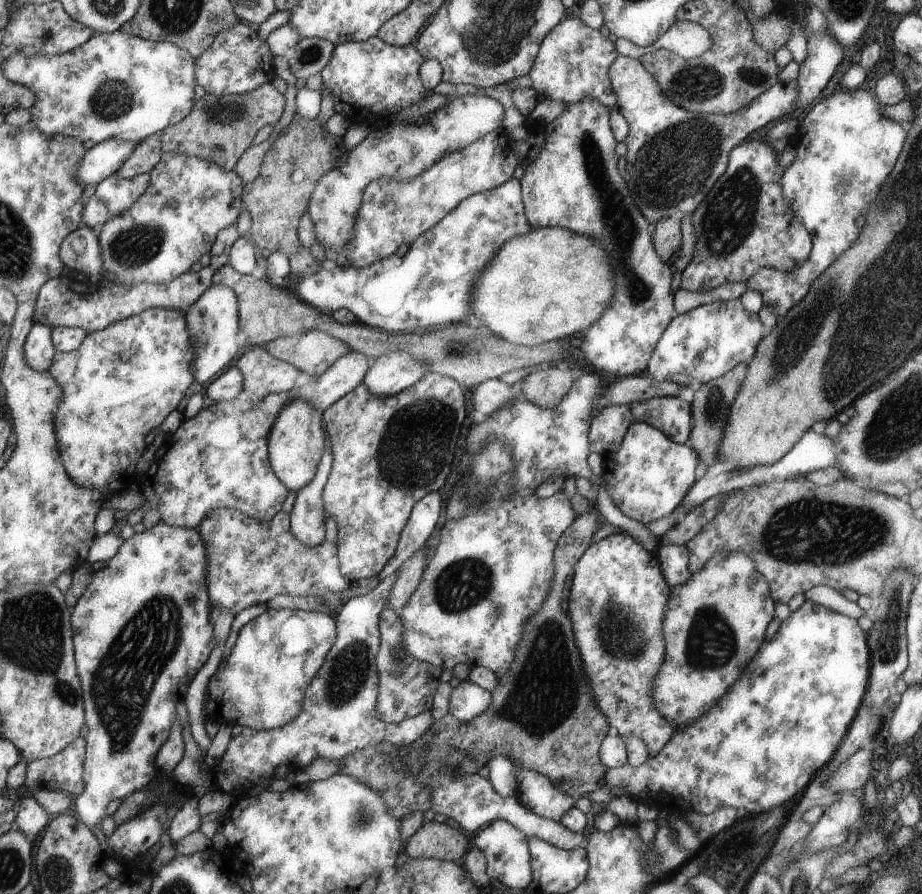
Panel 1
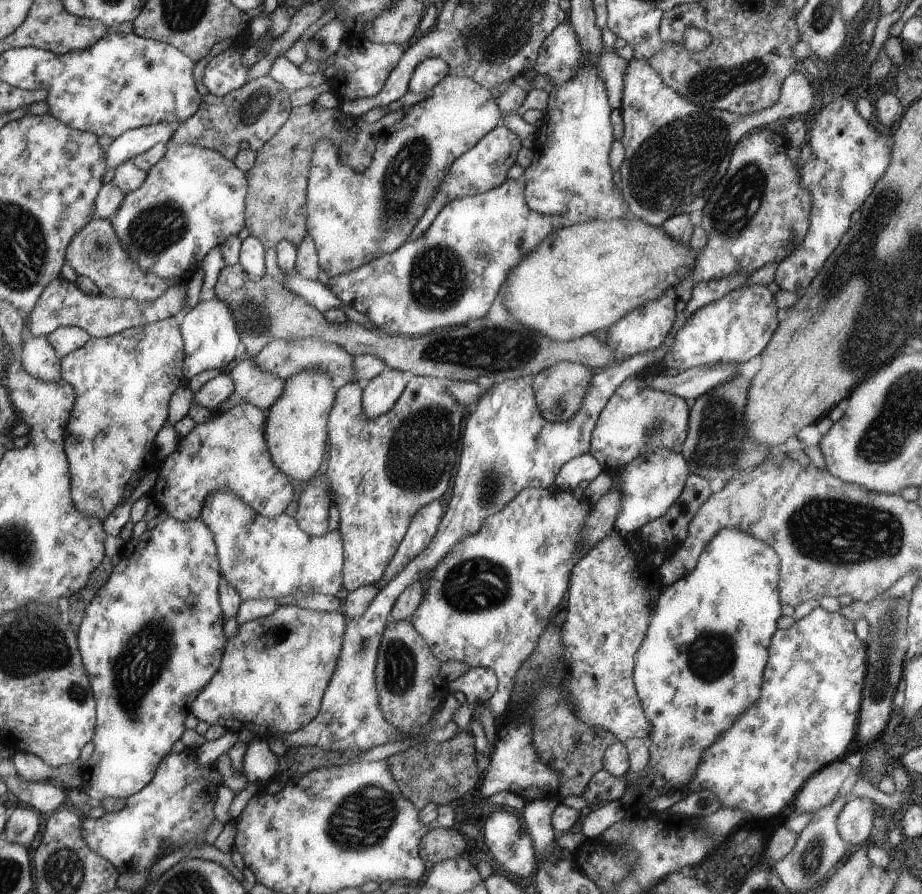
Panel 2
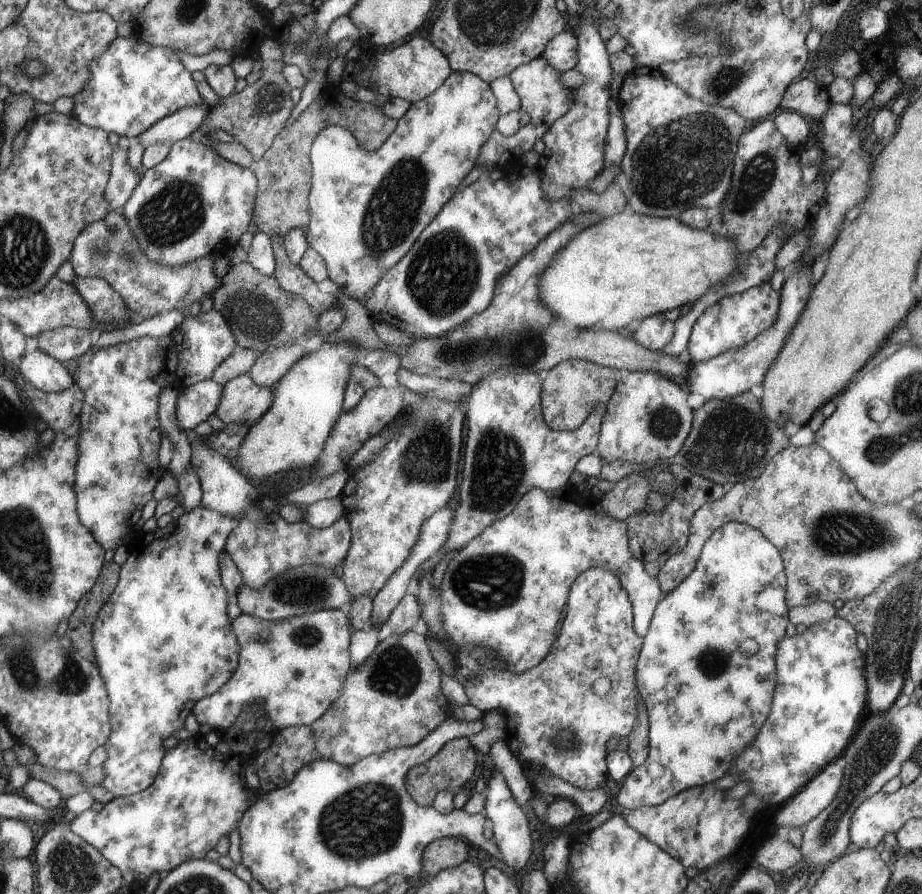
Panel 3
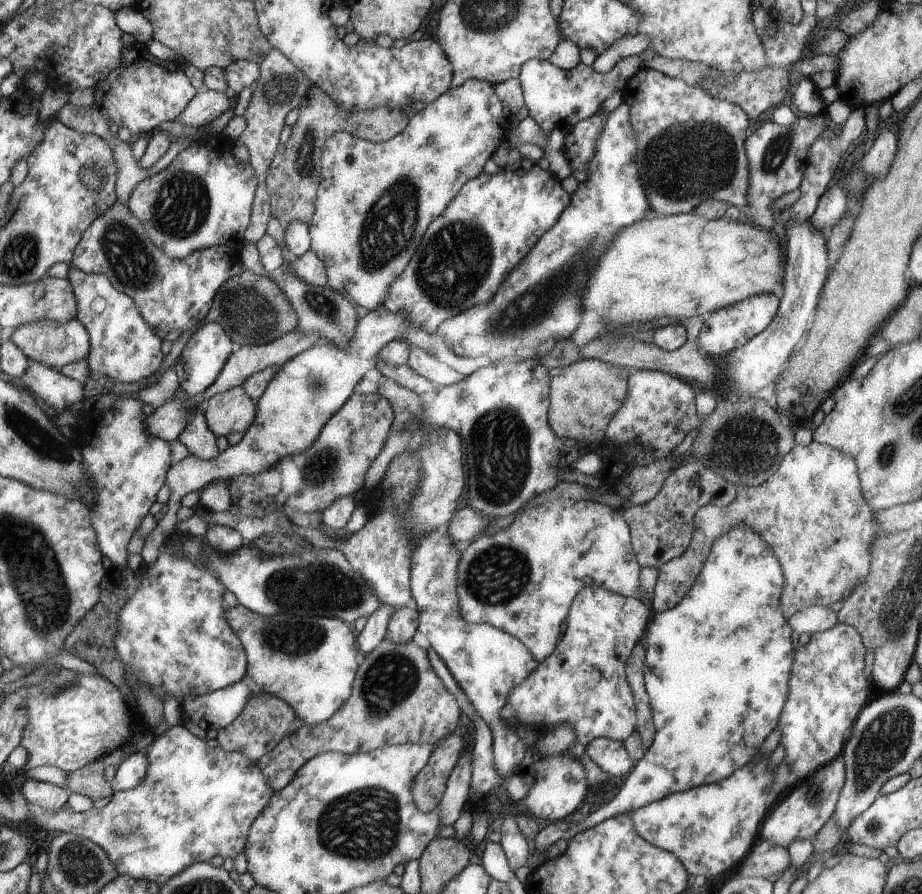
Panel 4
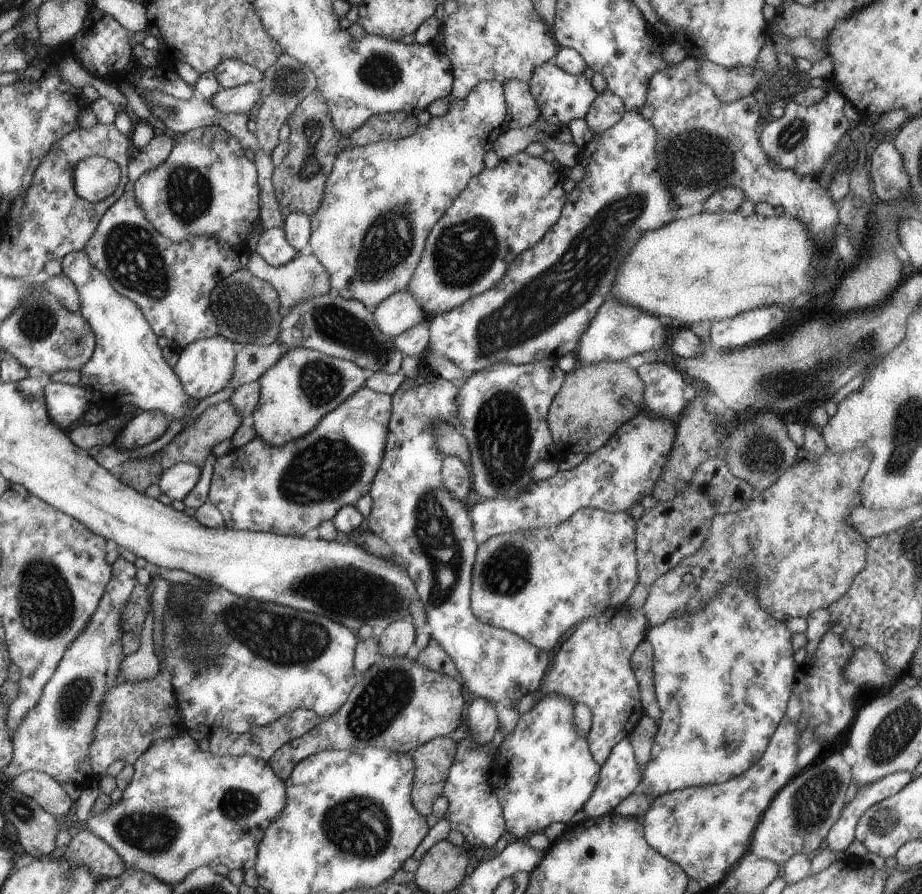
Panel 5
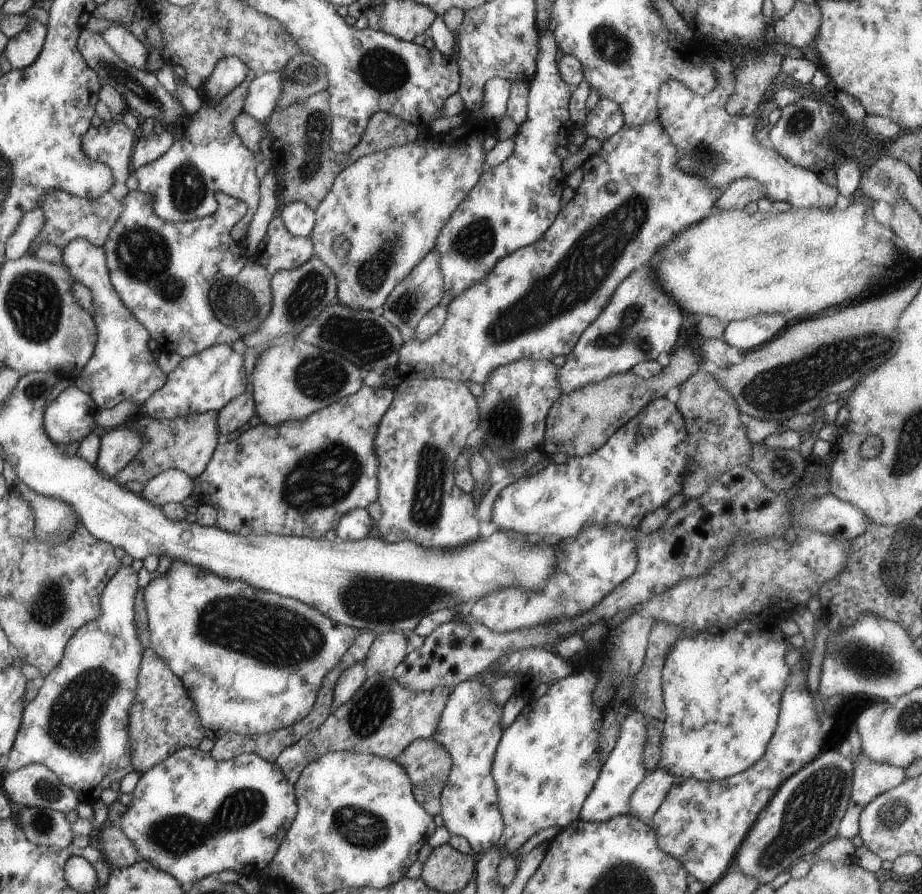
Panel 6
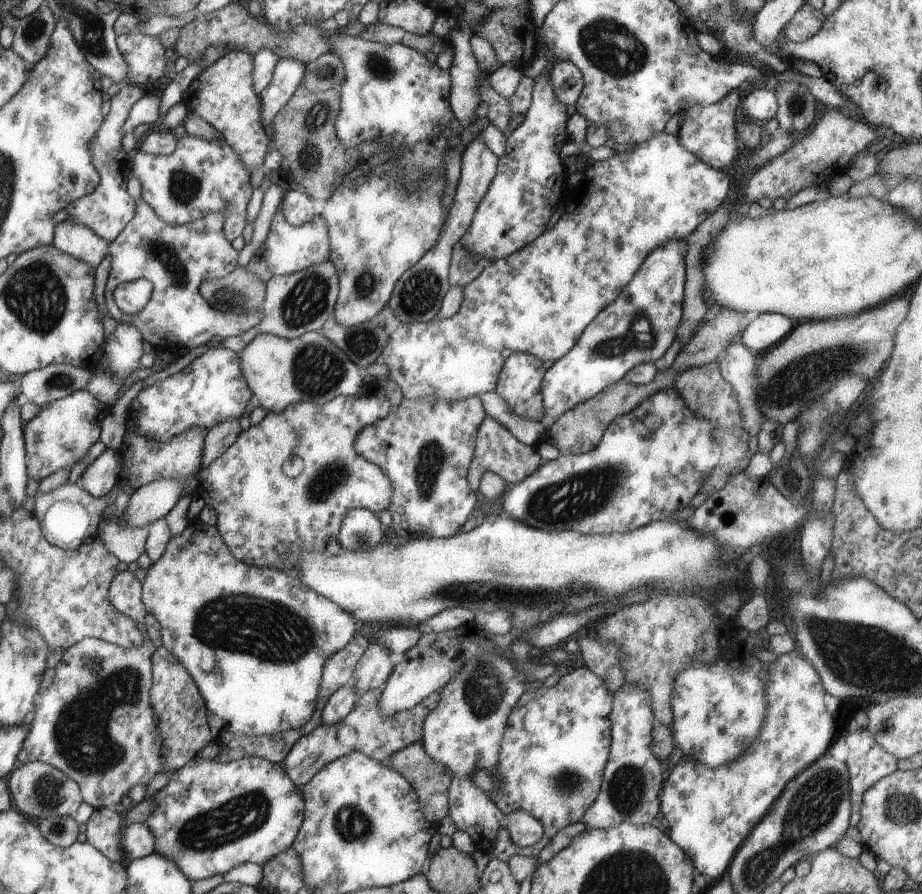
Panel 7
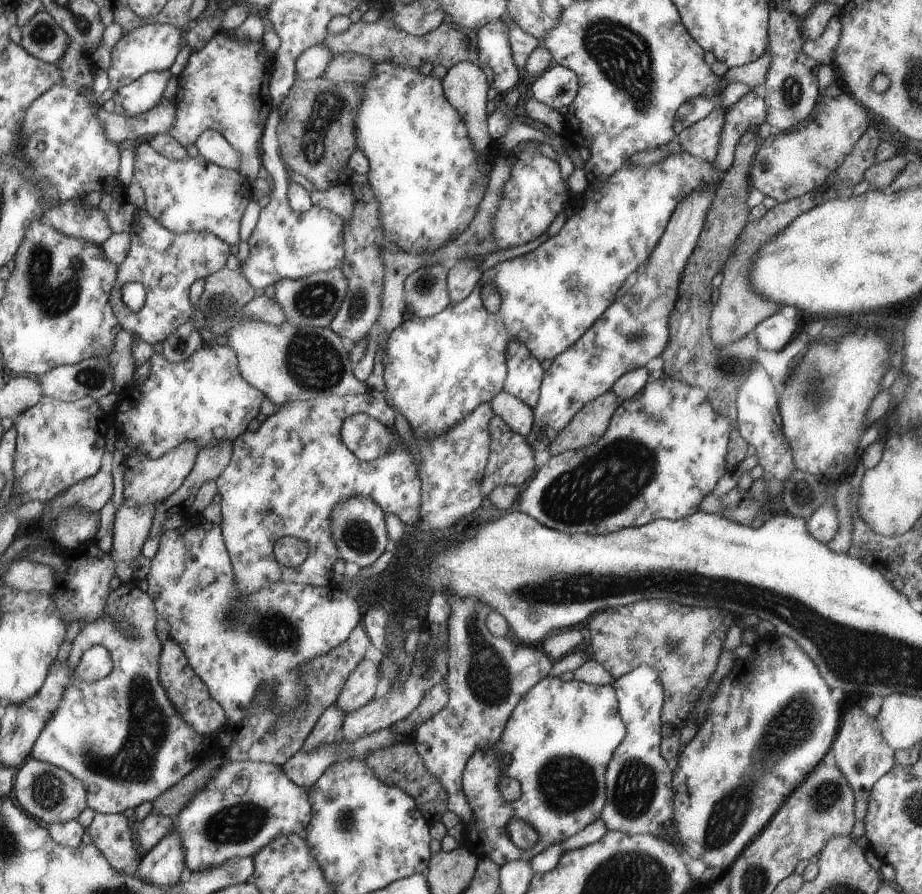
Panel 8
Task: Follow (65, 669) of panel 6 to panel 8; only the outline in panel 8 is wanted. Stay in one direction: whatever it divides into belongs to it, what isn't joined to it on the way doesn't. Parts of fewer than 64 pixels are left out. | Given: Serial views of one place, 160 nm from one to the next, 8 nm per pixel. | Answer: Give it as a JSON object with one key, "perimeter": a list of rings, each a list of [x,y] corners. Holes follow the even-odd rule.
{"perimeter":[[[131,579],[122,582],[107,598],[106,618],[100,618],[88,624],[75,637],[71,644],[66,664],[74,670],[80,657],[88,648],[103,645],[111,653],[114,661],[112,672],[96,682],[86,680],[72,680],[70,686],[64,690],[64,700],[48,720],[43,732],[40,732],[35,746],[31,751],[31,758],[48,762],[72,773],[78,780],[87,785],[88,808],[96,813],[120,813],[128,808],[136,808],[140,804],[154,802],[168,791],[168,788],[178,784],[188,774],[191,774],[199,764],[213,754],[212,744],[205,741],[202,734],[198,734],[190,724],[178,718],[178,712],[159,679],[160,656],[163,643],[158,638],[155,624],[159,613],[154,608],[154,601],[146,591],[142,591],[138,581]],[[118,622],[122,626],[136,628],[136,646],[126,646],[116,631]]]}

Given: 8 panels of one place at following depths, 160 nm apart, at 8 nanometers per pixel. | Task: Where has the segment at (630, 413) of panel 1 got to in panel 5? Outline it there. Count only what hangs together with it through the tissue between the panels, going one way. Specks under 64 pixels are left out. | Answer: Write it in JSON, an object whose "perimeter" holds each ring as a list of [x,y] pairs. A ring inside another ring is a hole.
{"perimeter":[[[663,359],[641,360],[636,365],[636,368],[641,379],[645,382],[644,412],[649,415],[660,415],[676,422],[678,416],[687,407],[687,402],[694,398],[693,388],[686,384],[686,380],[676,368]]]}

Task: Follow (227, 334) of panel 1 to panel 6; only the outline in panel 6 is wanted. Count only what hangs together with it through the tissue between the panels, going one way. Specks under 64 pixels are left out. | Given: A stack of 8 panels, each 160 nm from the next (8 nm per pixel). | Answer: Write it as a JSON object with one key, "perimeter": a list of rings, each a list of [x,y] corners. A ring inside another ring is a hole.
{"perimeter":[[[220,344],[206,348],[203,352],[182,358],[174,371],[168,374],[164,388],[154,392],[141,408],[149,418],[174,420],[190,414],[219,412],[227,407],[236,396],[244,394],[248,388],[248,374],[244,370],[244,360],[230,346]]]}

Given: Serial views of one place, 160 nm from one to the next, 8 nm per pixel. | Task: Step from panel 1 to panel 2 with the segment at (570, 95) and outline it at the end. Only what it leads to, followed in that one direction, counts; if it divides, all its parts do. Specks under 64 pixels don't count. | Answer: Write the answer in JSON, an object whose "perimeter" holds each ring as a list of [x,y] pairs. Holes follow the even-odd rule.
{"perimeter":[[[559,24],[539,48],[537,74],[550,76],[552,89],[570,80],[583,67],[583,50],[570,24]],[[603,47],[603,52],[599,56],[596,66],[607,85],[608,97],[610,97],[611,107],[619,109],[621,98],[623,97],[623,84],[626,67],[629,61],[619,57],[615,50],[608,52]]]}

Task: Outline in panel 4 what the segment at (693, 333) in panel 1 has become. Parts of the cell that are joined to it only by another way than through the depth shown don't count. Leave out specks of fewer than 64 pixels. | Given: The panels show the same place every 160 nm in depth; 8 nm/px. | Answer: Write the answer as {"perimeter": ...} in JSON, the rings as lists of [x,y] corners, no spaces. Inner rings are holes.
{"perimeter":[[[774,294],[751,296],[732,307],[720,308],[705,316],[699,334],[699,343],[710,356],[722,358],[759,335],[771,324],[778,314],[780,299]]]}

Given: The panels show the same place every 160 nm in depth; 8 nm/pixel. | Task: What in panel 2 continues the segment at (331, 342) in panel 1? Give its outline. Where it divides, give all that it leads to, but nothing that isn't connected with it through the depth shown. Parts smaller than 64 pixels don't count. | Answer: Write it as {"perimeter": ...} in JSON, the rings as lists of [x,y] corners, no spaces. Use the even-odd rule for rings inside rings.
{"perimeter":[[[318,339],[273,340],[252,358],[252,362],[259,369],[285,381],[293,374],[298,374],[304,369],[323,370],[333,378],[333,384],[337,387],[344,386],[346,383],[356,382],[354,361],[354,356],[346,352],[342,347]]]}

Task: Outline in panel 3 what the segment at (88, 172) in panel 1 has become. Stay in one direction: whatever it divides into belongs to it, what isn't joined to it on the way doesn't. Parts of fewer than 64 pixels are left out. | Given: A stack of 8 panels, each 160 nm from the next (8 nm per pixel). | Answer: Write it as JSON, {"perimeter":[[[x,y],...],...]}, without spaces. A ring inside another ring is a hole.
{"perimeter":[[[206,101],[197,105],[188,105],[176,111],[174,115],[168,115],[166,119],[159,120],[138,138],[132,140],[142,143],[146,148],[157,142],[173,143],[186,139],[192,132],[199,130],[210,111],[211,106]]]}

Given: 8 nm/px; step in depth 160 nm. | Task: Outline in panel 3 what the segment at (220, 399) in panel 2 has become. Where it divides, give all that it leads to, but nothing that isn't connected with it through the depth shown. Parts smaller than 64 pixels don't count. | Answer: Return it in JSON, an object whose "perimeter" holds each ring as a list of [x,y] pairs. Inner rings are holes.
{"perimeter":[[[200,381],[186,386],[177,396],[177,423],[187,434],[215,414],[219,407],[220,397],[223,395],[223,385],[216,381]]]}

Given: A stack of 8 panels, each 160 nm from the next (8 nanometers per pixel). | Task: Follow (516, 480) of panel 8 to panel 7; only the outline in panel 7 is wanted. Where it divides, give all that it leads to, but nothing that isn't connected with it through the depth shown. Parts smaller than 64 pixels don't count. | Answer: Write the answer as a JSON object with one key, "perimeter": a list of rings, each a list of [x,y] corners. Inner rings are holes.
{"perimeter":[[[488,417],[483,421],[476,436],[475,459],[472,460],[468,470],[468,484],[471,489],[479,490],[480,480],[484,472],[494,472],[507,482],[507,485],[516,485],[523,482],[530,474],[533,474],[543,463],[535,446],[524,445],[496,420]]]}

